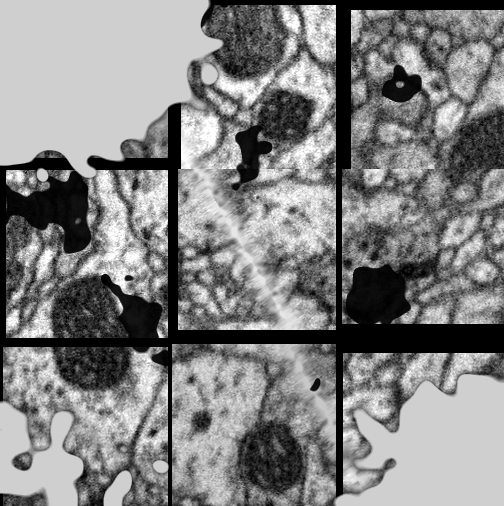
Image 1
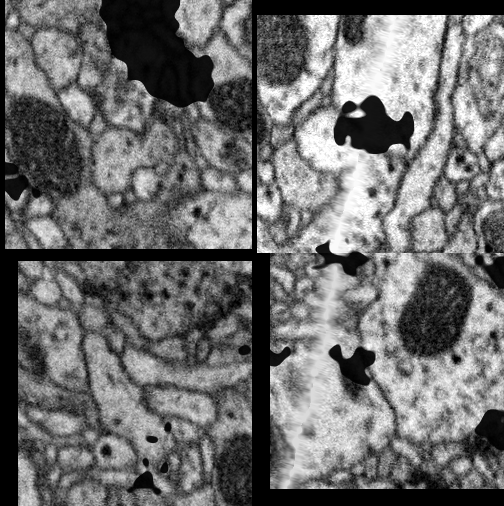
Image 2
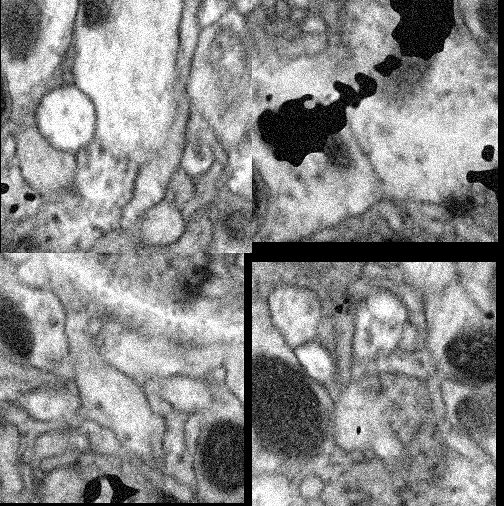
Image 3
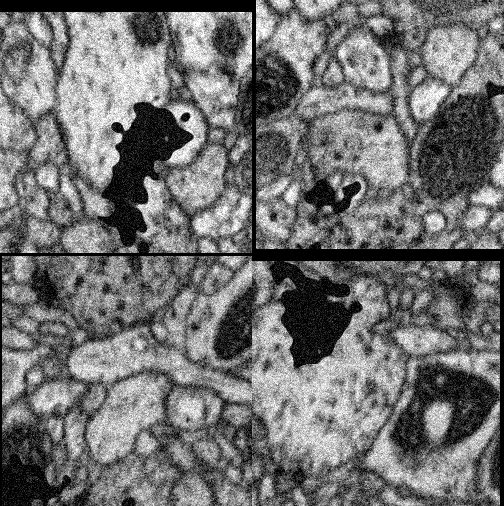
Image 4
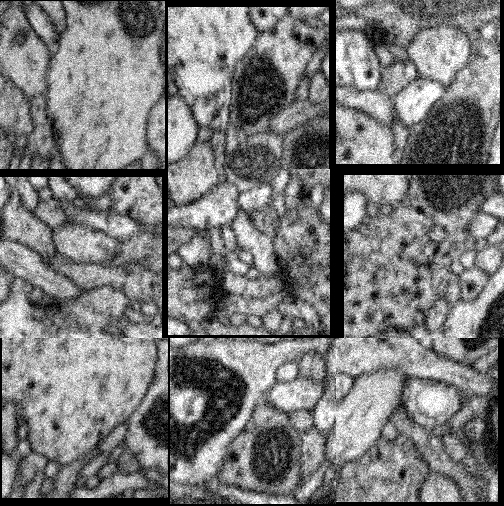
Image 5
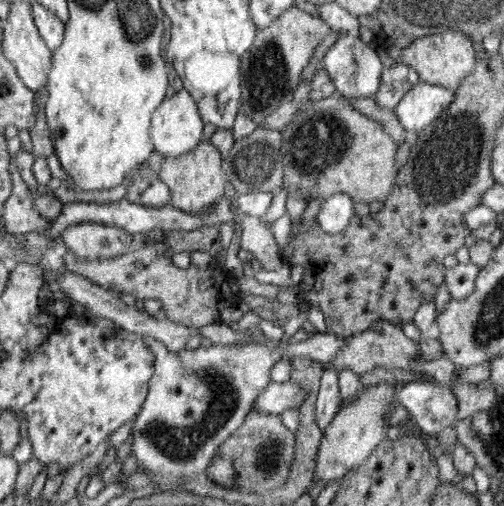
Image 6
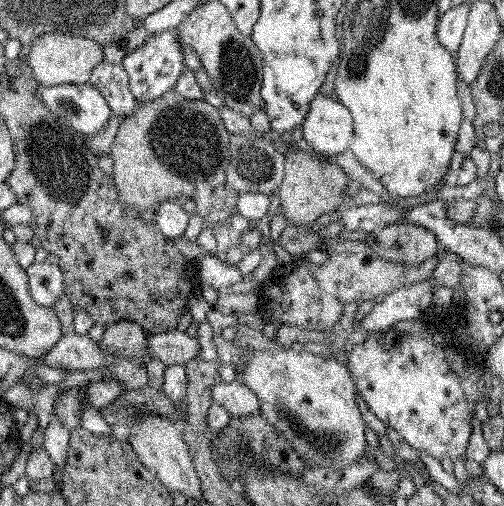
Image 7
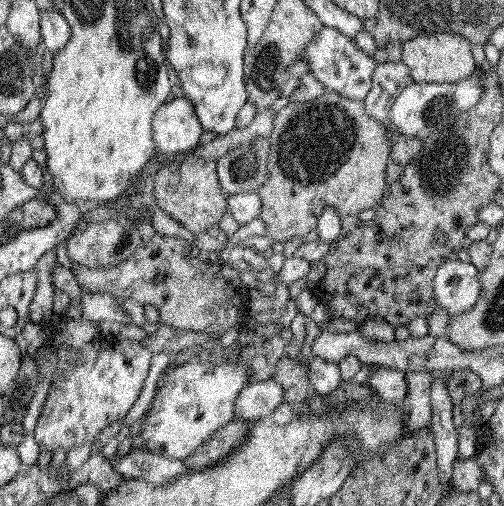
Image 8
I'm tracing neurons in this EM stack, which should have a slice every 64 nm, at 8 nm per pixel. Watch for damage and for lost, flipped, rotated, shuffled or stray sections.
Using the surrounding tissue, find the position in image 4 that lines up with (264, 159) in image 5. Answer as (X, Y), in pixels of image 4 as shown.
(275, 147)

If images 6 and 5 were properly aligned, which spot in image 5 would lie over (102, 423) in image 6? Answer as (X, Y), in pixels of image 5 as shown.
(103, 415)

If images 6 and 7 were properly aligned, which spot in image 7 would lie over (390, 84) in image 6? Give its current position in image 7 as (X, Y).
(113, 84)

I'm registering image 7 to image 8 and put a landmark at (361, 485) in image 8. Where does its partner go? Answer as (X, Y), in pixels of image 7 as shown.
(142, 485)

